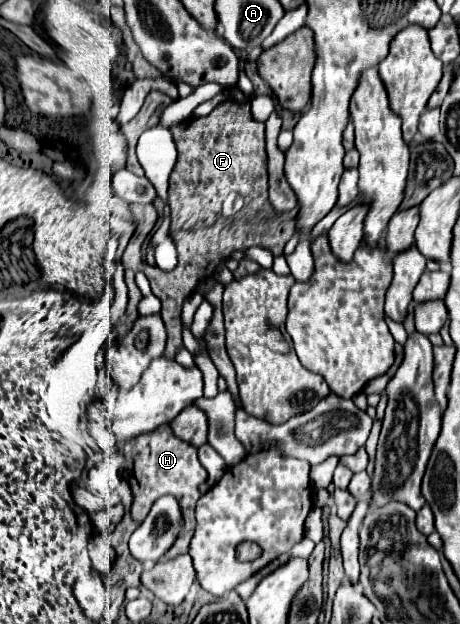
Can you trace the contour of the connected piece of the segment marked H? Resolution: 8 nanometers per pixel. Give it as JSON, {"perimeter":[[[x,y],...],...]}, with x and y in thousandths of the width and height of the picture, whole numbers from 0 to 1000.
{"perimeter":[[[346,686],[341,692],[315,696],[315,699],[298,699],[298,705],[280,705],[267,715],[272,724],[272,753],[276,753],[276,769],[289,788],[289,811],[285,811],[285,827],[293,837],[302,837],[307,830],[320,827],[324,811],[354,792],[376,792],[389,801],[389,811],[398,817],[398,853],[393,853],[393,865],[376,875],[376,881],[367,881],[359,891],[363,894],[380,894],[389,888],[402,888],[411,881],[411,862],[420,859],[424,849],[424,808],[433,801],[433,776],[441,776],[450,769],[450,756],[437,747],[437,740],[428,737],[428,718],[415,712],[402,712],[398,705],[380,702],[372,686]]]}

